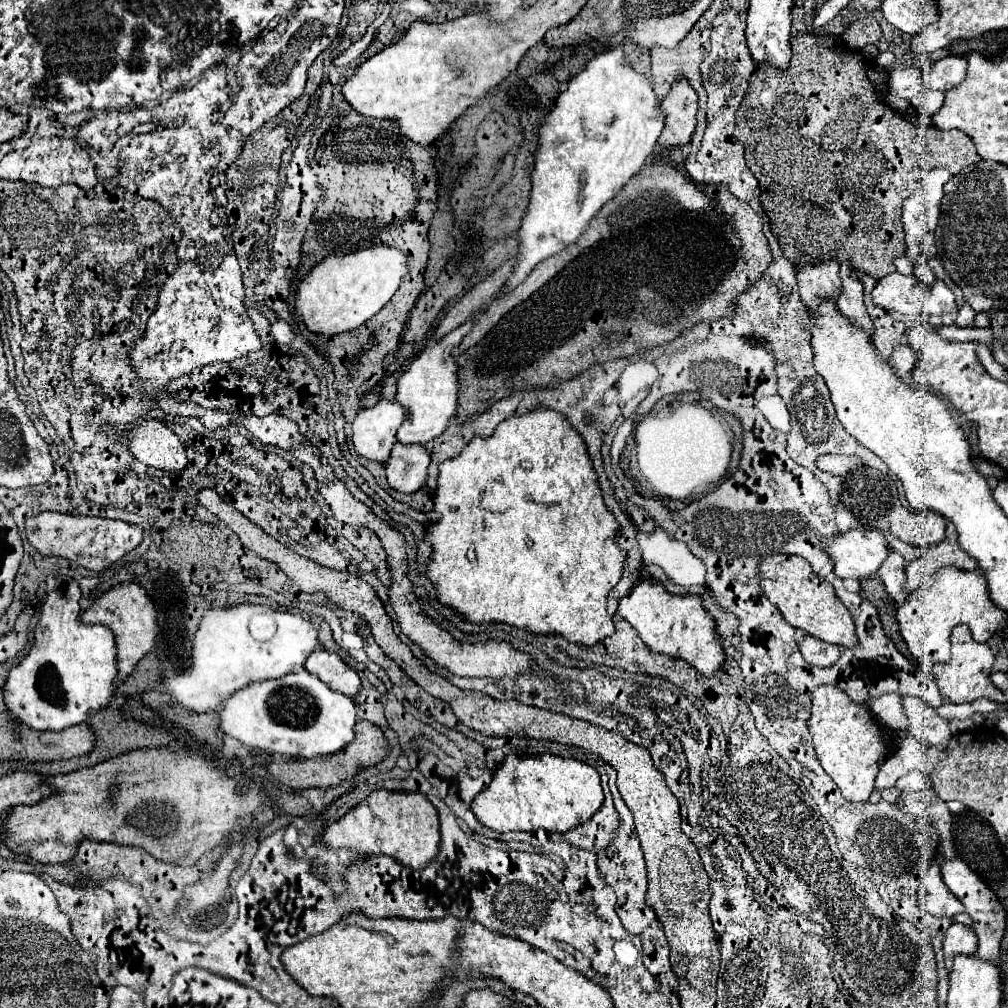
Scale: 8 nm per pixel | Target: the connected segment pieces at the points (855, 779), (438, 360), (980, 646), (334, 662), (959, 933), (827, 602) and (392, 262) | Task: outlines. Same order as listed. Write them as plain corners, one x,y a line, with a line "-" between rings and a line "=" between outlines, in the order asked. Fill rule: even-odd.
831,685
815,689
811,693
811,703
813,707
811,717
807,719
807,727
817,761
821,763
825,773
837,783
841,795
847,801
867,801
873,793
879,765
885,761
885,745
879,725
865,705
849,701
845,693
=
471,321
455,331
447,333
441,341
437,341
431,349
419,353
419,357
409,365
409,369
397,381
397,395
395,401
407,411
407,419
397,431
397,441
403,445
427,445
431,439
439,437
445,427
449,425
451,415
457,409
457,367
455,367
455,353
461,339
469,333
=
957,625
951,633
951,663
935,665
931,671
941,691
941,697
949,699
951,703
973,703
979,697
985,697
995,703
1007,703
1007,697
989,679
993,661
995,661
995,655
991,647
987,643
973,641
967,625
=
325,649
313,651
305,663
305,669
317,675
333,691
343,693
347,697
355,697
361,691
359,675
347,663
343,663
337,653
=
953,923
943,939
943,957
947,971
957,955
975,955
977,951
977,937
973,929
967,929
961,923
=
769,555
759,563
759,587
763,595
779,607
783,619
795,629
805,631
811,637
817,637
825,643
855,647
857,635
849,611
837,599
831,583
819,579
811,565
799,555
=
373,245
343,255
327,255
299,283
295,311
311,333
325,337
347,333
369,321
395,295
407,273
407,255
391,245

